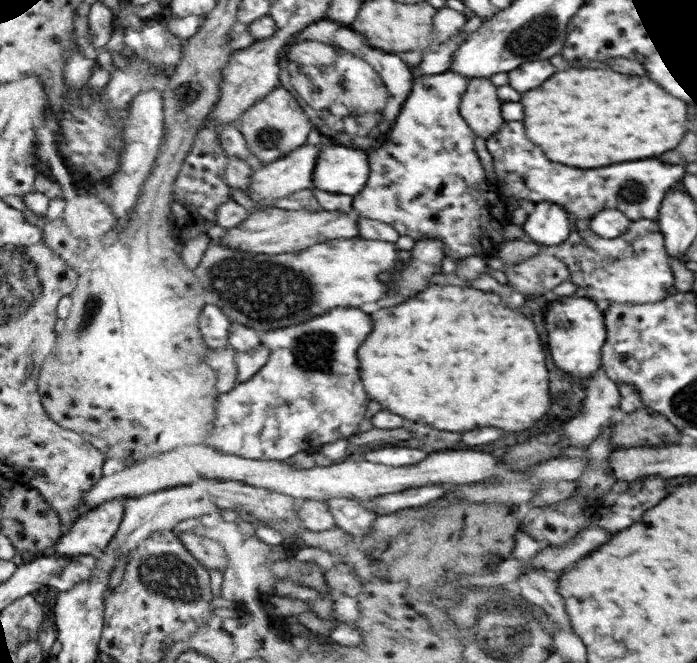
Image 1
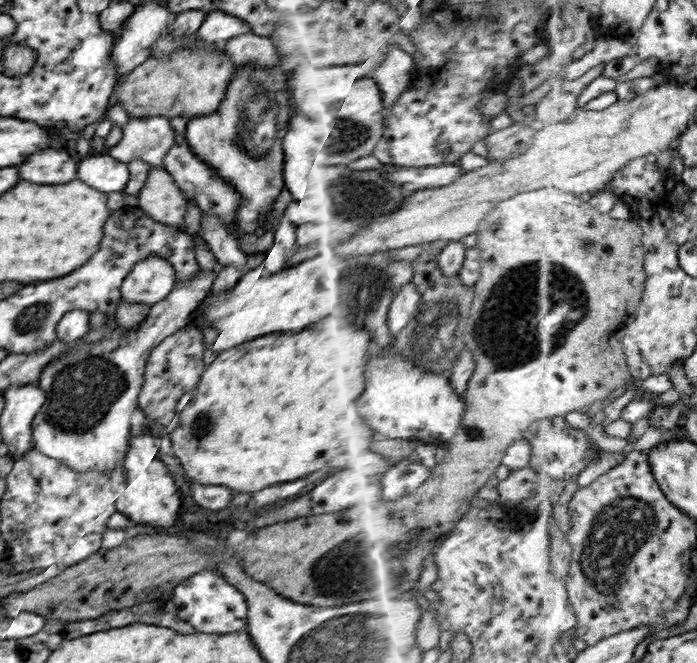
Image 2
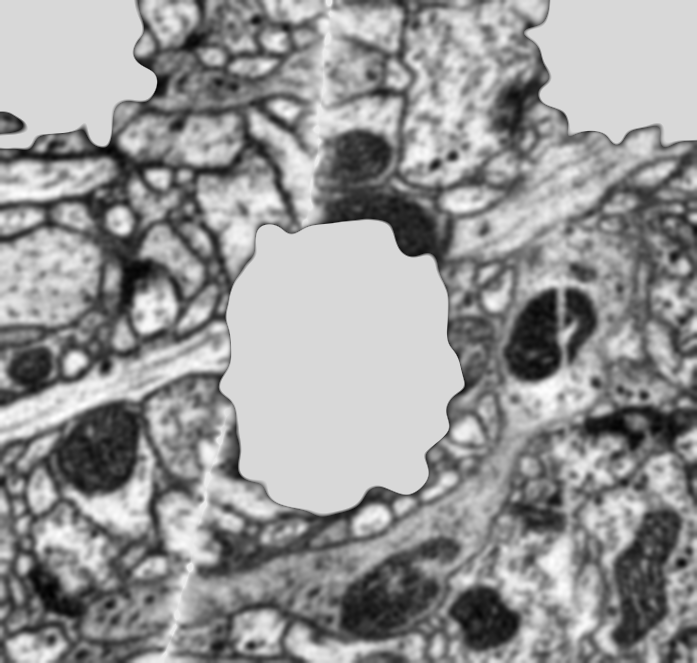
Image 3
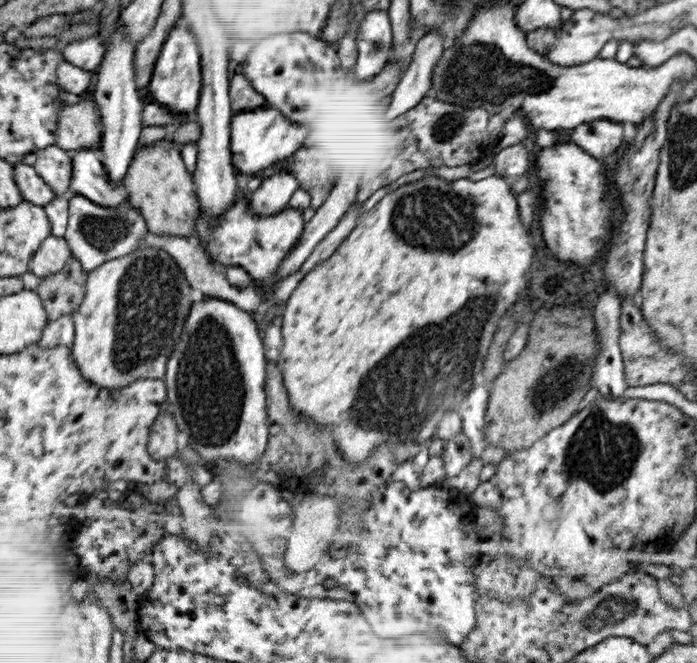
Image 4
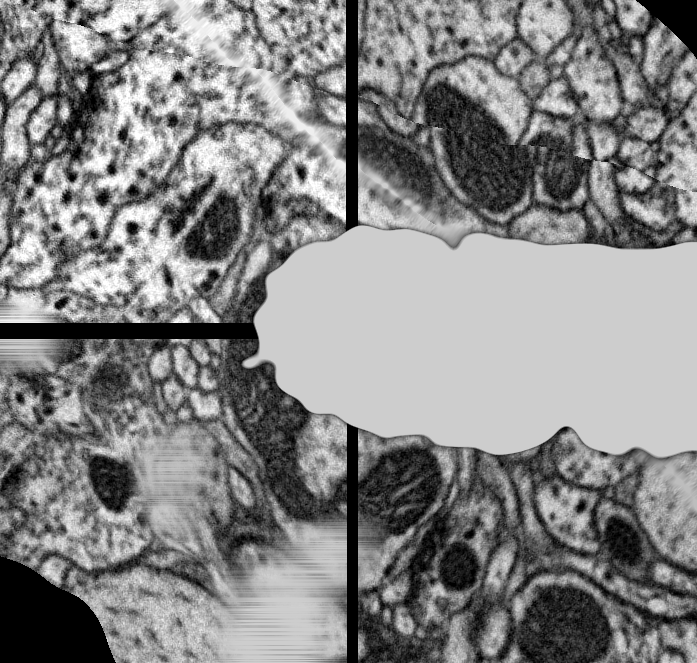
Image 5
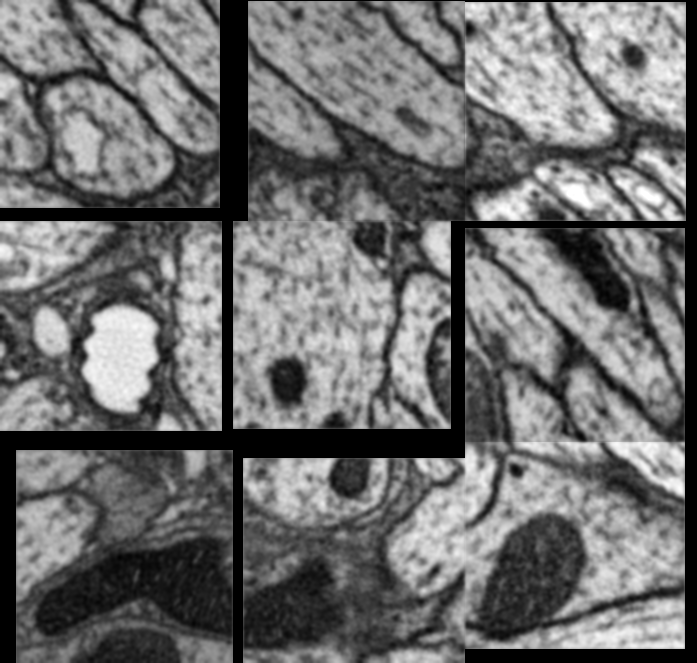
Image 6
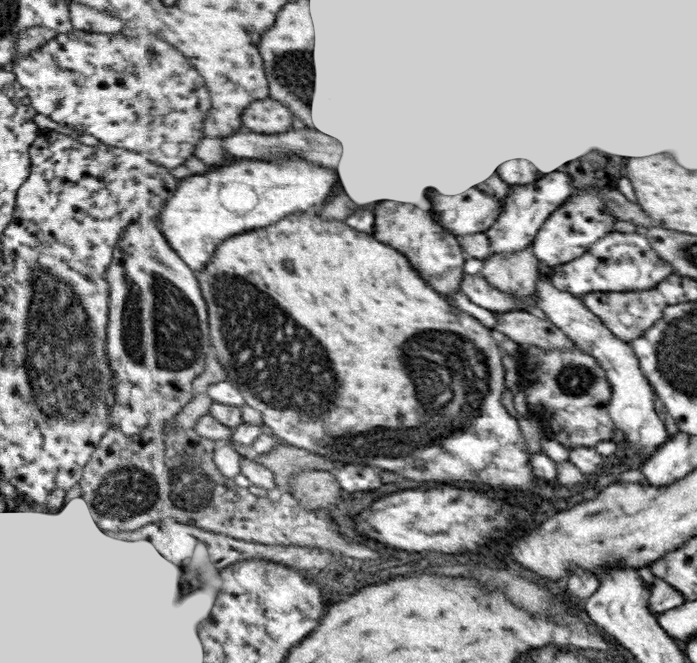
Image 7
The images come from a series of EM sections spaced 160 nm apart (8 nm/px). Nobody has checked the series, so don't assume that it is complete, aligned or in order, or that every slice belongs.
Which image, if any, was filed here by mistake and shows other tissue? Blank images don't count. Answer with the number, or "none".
6

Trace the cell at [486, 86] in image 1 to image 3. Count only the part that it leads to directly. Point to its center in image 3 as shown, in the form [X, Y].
[160, 246]

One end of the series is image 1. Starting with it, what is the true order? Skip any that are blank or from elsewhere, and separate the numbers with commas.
1, 2, 3, 4, 5, 7

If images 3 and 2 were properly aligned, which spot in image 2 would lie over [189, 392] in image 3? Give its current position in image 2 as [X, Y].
[182, 354]

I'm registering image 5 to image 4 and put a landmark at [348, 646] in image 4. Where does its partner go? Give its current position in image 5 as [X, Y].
[105, 150]

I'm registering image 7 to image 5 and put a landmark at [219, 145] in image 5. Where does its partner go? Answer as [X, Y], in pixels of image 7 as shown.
[120, 248]

